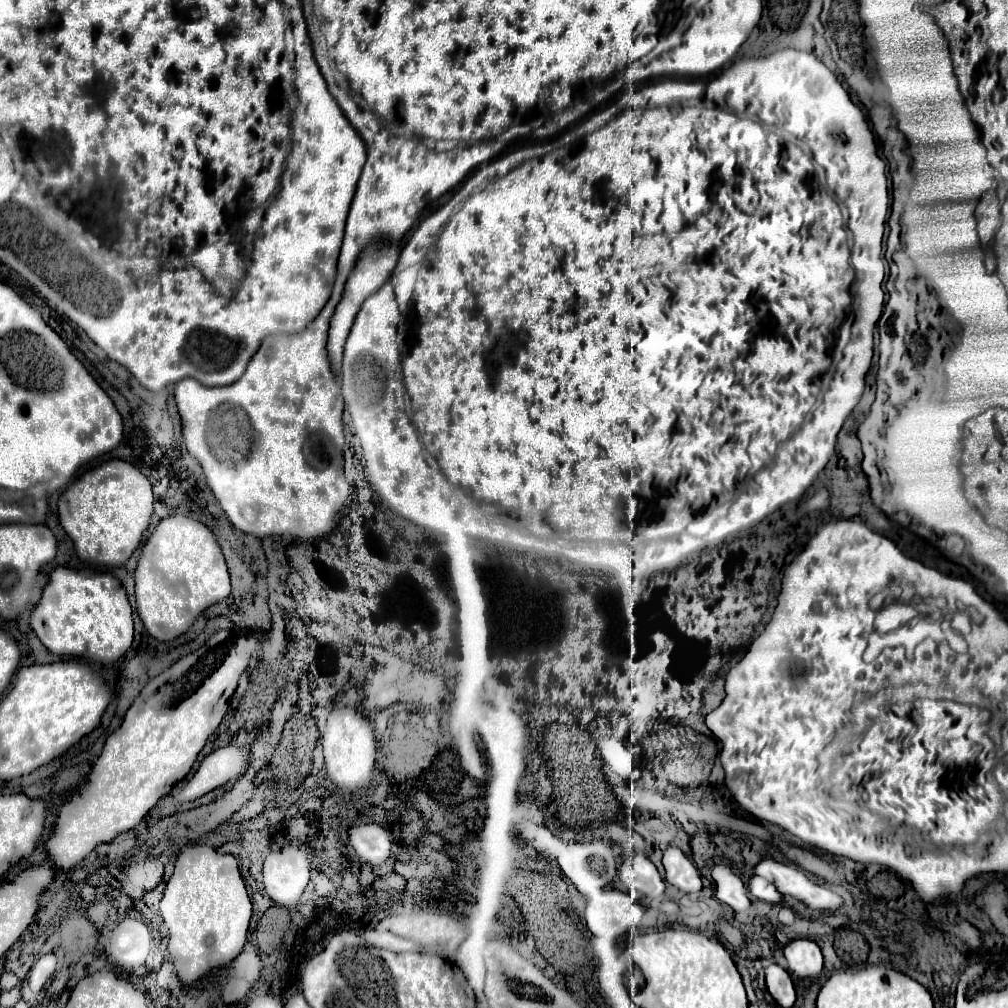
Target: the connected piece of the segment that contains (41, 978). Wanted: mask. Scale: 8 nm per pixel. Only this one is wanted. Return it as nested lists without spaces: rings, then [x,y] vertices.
[[[48,953],[42,956],[29,971],[28,983],[33,992],[41,992],[45,988],[45,983],[52,979],[56,972],[56,959],[54,953]]]

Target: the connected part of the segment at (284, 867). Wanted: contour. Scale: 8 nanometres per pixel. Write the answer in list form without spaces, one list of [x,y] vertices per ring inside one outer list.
[[[295,843],[283,845],[279,851],[269,851],[263,861],[263,887],[267,895],[281,907],[295,907],[299,903],[299,897],[303,889],[309,883],[309,871],[311,871],[311,861],[309,853],[305,847],[299,847]]]

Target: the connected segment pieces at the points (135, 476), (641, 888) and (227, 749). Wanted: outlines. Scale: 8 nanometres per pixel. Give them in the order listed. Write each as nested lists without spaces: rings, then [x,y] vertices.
[[[109,459],[81,475],[59,497],[59,523],[75,543],[77,557],[89,563],[121,565],[137,549],[153,513],[149,479],[131,463]]]
[[[635,853],[623,861],[623,865],[619,867],[619,877],[629,891],[643,893],[651,899],[659,897],[665,891],[665,881],[659,869],[647,855],[641,853]]]
[[[241,745],[219,747],[203,759],[193,779],[181,789],[181,793],[175,799],[179,803],[193,801],[229,781],[235,781],[241,775],[245,775],[249,763],[251,763],[251,755]]]

